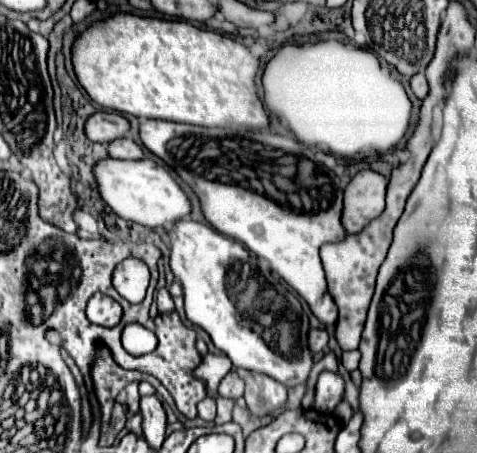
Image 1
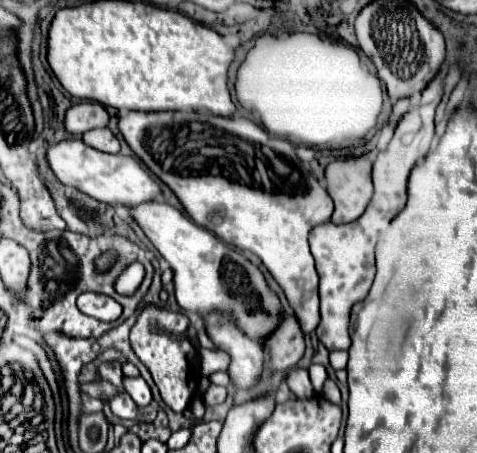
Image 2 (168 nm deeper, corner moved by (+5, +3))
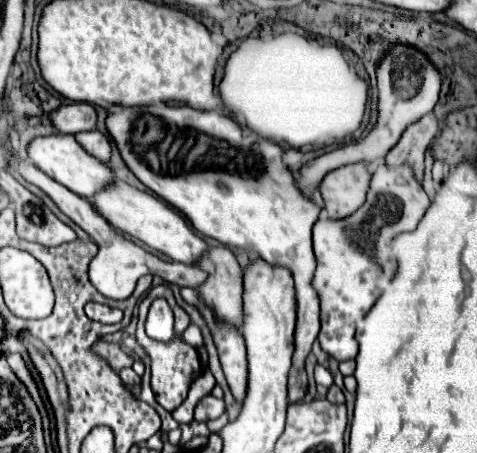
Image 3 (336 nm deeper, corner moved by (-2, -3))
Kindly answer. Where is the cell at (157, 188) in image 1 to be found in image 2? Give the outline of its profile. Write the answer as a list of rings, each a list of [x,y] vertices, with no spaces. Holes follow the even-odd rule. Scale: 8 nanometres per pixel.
[[[75,135],[75,139],[67,139],[67,141],[61,141],[61,143],[55,143],[53,147],[49,147],[47,157],[49,157],[49,165],[51,165],[53,173],[57,175],[57,179],[61,183],[71,185],[71,187],[79,189],[81,193],[85,193],[109,207],[121,205],[121,207],[131,209],[141,203],[159,201],[163,195],[159,179],[155,179],[151,175],[149,167],[137,155],[125,157],[119,153],[109,155],[103,151],[97,151],[97,149],[85,145],[79,135]]]

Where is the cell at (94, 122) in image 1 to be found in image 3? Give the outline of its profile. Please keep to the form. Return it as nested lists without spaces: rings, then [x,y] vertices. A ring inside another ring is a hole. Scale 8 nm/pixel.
[[[70,103],[54,109],[50,121],[58,133],[76,135],[80,131],[92,131],[96,127],[96,111],[88,103]]]

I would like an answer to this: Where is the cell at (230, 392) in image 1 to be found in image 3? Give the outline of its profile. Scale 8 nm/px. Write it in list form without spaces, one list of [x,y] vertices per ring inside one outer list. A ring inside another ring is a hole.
[[[206,395],[198,405],[196,405],[196,413],[194,419],[196,421],[210,421],[210,419],[218,419],[224,413],[224,401],[216,399],[212,395]]]

